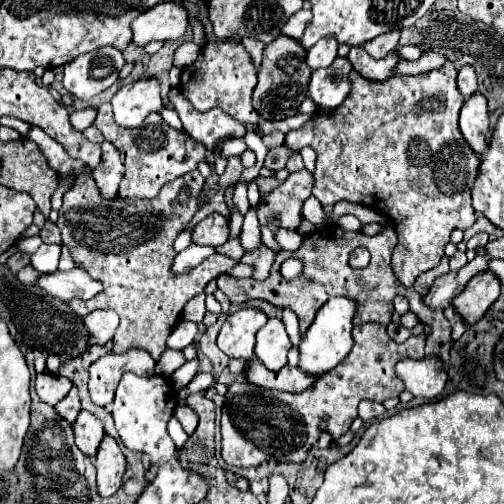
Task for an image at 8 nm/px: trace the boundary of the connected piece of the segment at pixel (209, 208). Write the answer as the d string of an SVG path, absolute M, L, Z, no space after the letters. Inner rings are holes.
M216 192L214 198L212 198L204 208L200 208L200 210L196 212L196 216L190 220L187 229L194 228L200 220L204 220L206 216L210 216L210 214L214 214L214 212L218 212L218 214L222 214L222 216L228 216L228 208L226 208L226 202L224 202L224 192Z

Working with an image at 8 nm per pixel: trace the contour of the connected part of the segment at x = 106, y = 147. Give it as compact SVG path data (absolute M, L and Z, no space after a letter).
M102 142L102 166L92 170L92 178L106 200L116 198L120 180L124 176L124 164L120 162L120 154L110 142Z

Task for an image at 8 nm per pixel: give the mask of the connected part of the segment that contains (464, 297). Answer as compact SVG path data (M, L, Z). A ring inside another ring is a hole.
M482 272L466 284L456 300L452 300L452 308L466 324L474 324L494 304L494 300L500 296L500 290L502 286L498 278L492 272Z

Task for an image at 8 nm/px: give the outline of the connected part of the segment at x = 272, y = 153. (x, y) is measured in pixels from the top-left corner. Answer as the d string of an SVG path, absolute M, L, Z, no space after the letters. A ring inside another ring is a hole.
M286 146L270 148L266 158L264 158L264 166L273 171L282 170L286 166L286 162L288 162L288 156L290 156L290 150Z

